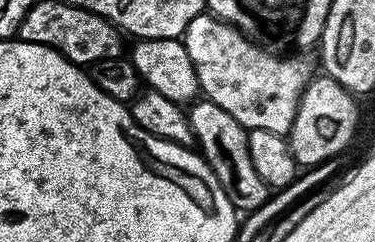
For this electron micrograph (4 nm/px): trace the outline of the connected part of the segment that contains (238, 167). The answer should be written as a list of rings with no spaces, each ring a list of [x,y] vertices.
[[[206,99],[190,102],[186,115],[194,144],[201,156],[207,160],[207,166],[211,168],[213,175],[217,175],[217,183],[221,183],[229,203],[233,203],[233,207],[240,214],[251,213],[254,209],[261,208],[267,201],[269,190],[265,179],[257,175],[253,159],[249,156],[249,130],[237,123],[237,119],[229,115],[229,111]]]

